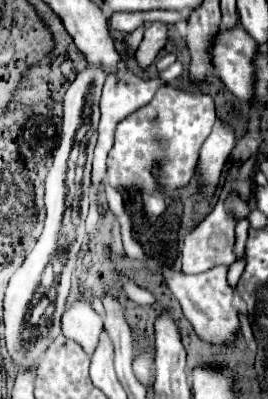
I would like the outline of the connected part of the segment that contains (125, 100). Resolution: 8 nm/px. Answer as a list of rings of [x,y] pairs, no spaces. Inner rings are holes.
[[[112,72],[112,74],[106,76],[106,84],[104,84],[102,98],[100,98],[102,116],[100,116],[100,126],[98,126],[98,144],[96,144],[96,150],[94,150],[94,168],[92,168],[92,182],[96,184],[96,188],[100,186],[104,174],[106,174],[106,156],[108,156],[108,150],[112,148],[112,144],[114,144],[114,128],[116,128],[116,124],[122,118],[126,118],[128,114],[132,114],[138,108],[142,108],[144,104],[148,104],[160,84],[162,84],[160,78],[142,80],[142,78],[134,76],[132,72]]]

